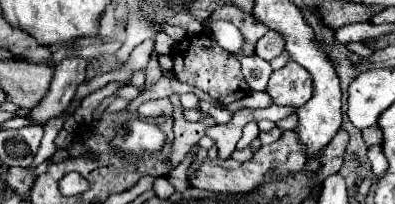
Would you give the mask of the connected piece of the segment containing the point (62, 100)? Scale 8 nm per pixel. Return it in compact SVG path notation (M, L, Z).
M65 58L53 68L53 80L43 96L43 100L29 110L27 118L35 124L45 124L47 120L59 116L71 102L77 86L85 80L87 62L83 58Z

